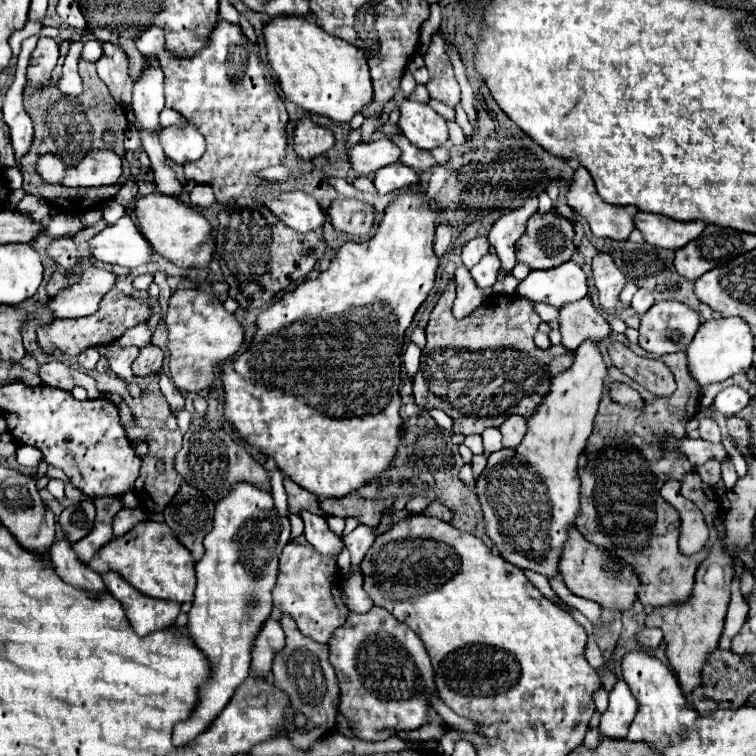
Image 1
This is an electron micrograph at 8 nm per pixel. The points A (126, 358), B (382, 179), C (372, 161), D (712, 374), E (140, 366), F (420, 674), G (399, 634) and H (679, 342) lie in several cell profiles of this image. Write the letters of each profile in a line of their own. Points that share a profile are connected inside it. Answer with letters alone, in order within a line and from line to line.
A
B
C
D
E
F G
H

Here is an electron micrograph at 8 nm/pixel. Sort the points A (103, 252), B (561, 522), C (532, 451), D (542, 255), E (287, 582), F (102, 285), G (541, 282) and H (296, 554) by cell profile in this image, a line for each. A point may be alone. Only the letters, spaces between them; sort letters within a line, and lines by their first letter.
A
B C
D
E H
F
G

